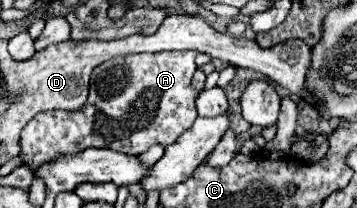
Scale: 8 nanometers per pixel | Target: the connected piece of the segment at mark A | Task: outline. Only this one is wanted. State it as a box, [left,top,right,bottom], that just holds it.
[20,51,196,169]

